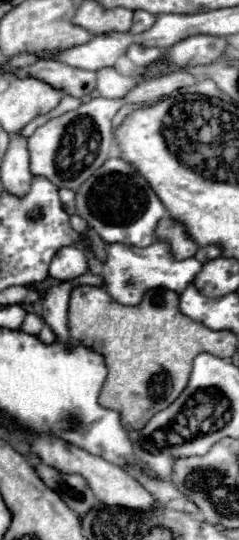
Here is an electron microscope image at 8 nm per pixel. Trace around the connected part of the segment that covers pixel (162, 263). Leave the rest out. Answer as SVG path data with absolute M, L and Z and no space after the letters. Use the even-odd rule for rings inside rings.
M156 240L152 246L142 248L142 250L130 250L130 246L122 246L122 244L108 246L106 262L96 260L90 250L88 250L88 258L90 258L90 272L104 278L106 292L114 300L118 300L122 304L130 304L130 306L134 302L140 302L142 294L154 286L162 286L162 288L182 294L186 290L186 286L194 282L194 278L198 276L198 272L202 268L202 264L196 258L184 258L184 260L174 258L166 240Z

